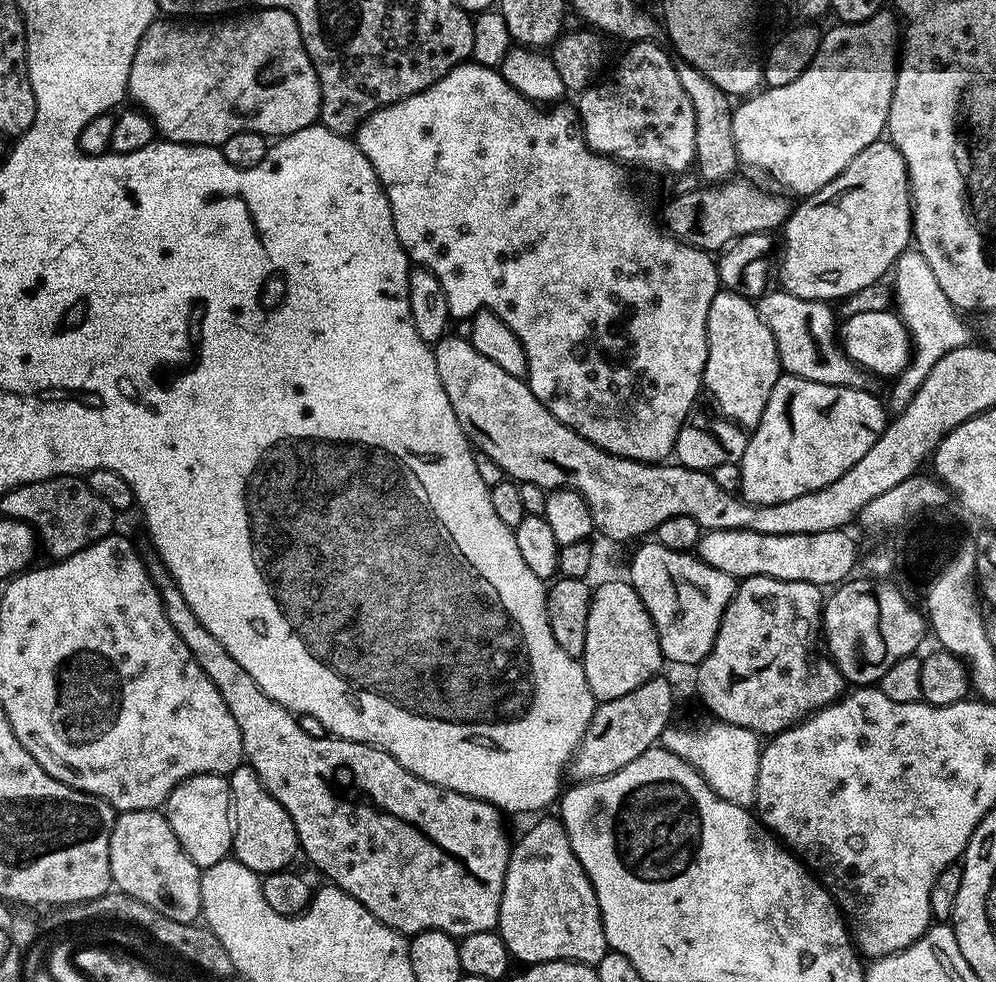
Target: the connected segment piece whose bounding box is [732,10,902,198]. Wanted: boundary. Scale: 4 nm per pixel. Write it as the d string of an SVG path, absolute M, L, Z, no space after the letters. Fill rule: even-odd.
M881 10L861 24L837 23L836 28L821 35L820 49L814 62L810 62L794 82L777 88L765 87L741 99L733 107L736 158L753 172L753 177L769 176L781 193L792 198L812 196L838 178L838 174L842 174L842 170L846 170L846 166L850 166L852 159L862 154L866 146L885 135L898 67L898 41L902 36L898 24L896 28L897 17L887 11Z

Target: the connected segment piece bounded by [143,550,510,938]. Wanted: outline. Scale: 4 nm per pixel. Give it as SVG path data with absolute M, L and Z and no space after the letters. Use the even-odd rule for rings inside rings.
M148 550L148 552L145 551L143 553L143 557L146 570L150 574L150 578L154 582L154 586L164 603L166 618L170 618L170 626L174 626L174 630L178 630L178 638L182 638L182 642L186 642L186 650L190 650L190 654L194 654L198 666L202 666L206 678L210 678L210 682L214 682L214 686L218 690L218 694L222 694L222 698L226 702L230 714L234 714L234 722L238 722L240 733L242 734L244 760L254 770L254 774L258 774L262 786L266 786L268 793L282 805L286 810L286 814L290 814L290 818L294 822L296 833L300 839L299 851L303 855L304 852L308 855L309 862L322 875L329 876L332 879L329 881L335 887L341 888L346 894L350 894L355 900L362 902L362 906L366 906L366 910L370 910L370 914L374 914L374 918L378 918L378 922L390 926L394 931L401 934L415 934L418 932L438 930L439 932L445 932L453 938L463 938L470 934L493 931L500 922L500 899L502 898L504 879L506 878L508 858L510 855L510 839L508 840L507 834L504 833L505 817L502 815L500 809L495 808L494 805L485 800L479 800L478 798L467 796L461 792L455 792L449 788L439 788L437 784L431 784L422 778L418 778L413 772L403 768L393 756L386 754L381 748L375 748L369 744L359 744L353 740L338 740L328 734L315 736L314 733L307 732L299 724L301 721L293 713L289 712L288 709L283 708L278 702L270 699L256 685L254 678L250 678L250 674L246 674L246 670L242 670L242 666L238 666L238 662L234 662L234 658L230 658L226 646L222 646L222 642L218 642L218 638L214 638L214 634L210 634L210 630L206 630L206 626L202 626L202 622L198 622L198 614L194 614L194 610L190 610L186 598L182 598L182 590L178 590L176 580L172 577L166 565L160 561L158 553L154 550Z

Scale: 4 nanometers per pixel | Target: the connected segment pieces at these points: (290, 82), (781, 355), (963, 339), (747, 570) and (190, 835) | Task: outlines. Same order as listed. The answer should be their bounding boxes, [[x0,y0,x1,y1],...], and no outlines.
[[126,8,320,148],[755,290,869,388],[887,250,973,410],[698,530,858,586],[162,774,232,869]]

